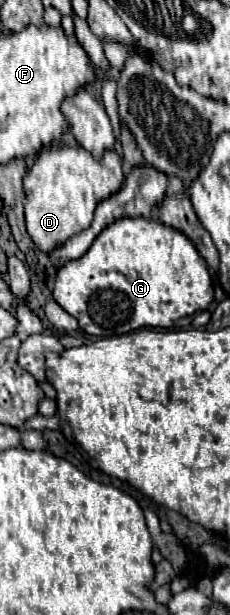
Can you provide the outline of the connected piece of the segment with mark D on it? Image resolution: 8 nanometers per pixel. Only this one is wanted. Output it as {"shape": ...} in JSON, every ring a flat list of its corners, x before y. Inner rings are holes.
{"shape":[[54,148,42,150,24,176,24,210,26,210,26,230,44,254,50,254,54,248,62,246,70,236,86,230,92,222,96,204,106,200,110,194,118,192,124,182,122,158,110,150,102,160,94,160,84,148],[76,176,78,176,78,194,76,194]]}

